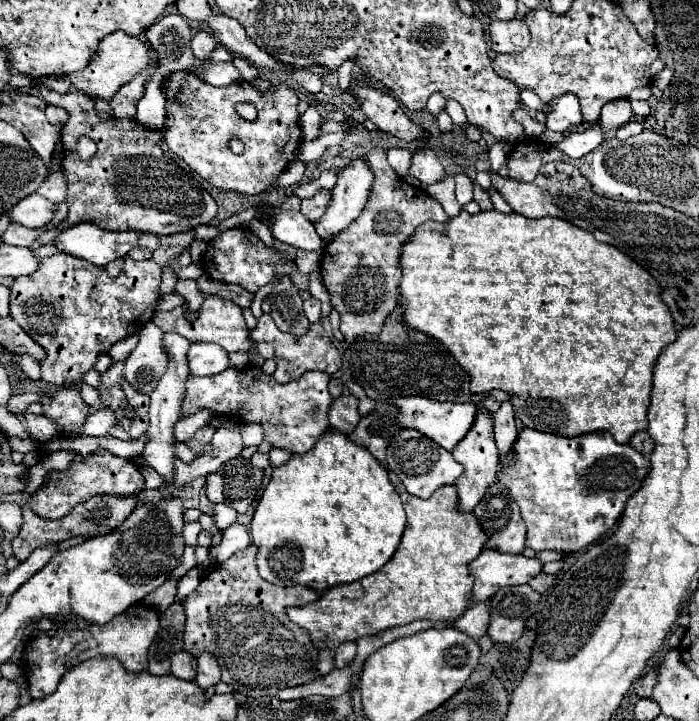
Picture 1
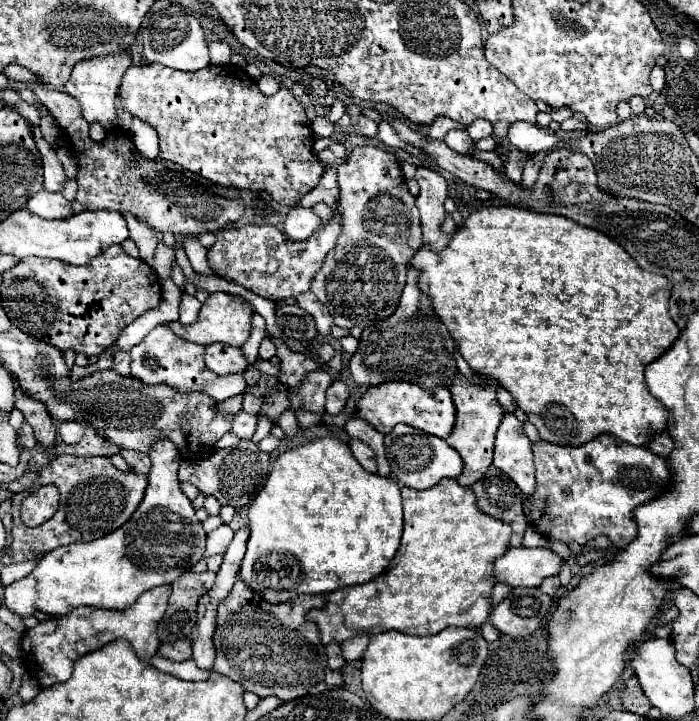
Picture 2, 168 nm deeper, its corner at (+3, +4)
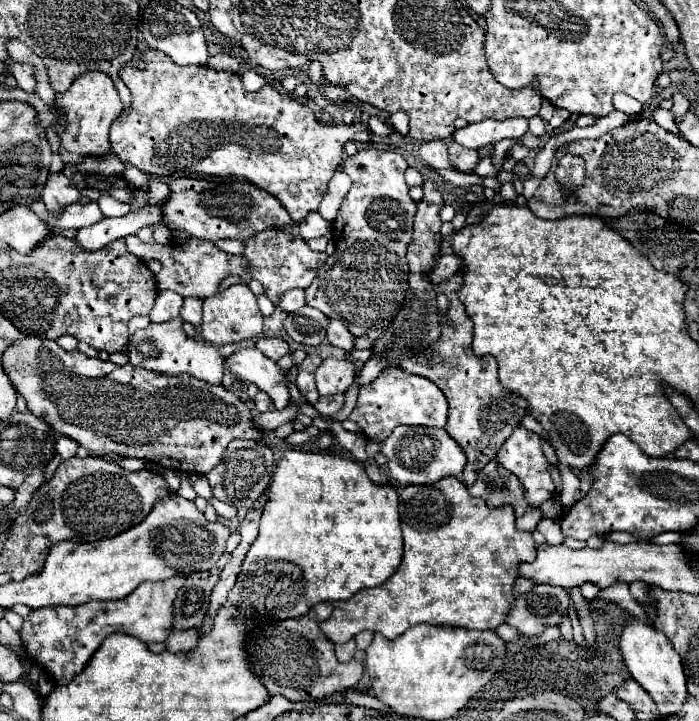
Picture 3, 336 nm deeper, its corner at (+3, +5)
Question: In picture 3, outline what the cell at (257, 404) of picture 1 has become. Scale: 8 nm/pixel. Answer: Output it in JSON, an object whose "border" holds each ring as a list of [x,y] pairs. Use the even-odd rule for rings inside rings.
{"border":[[[328,357],[316,371],[316,389],[320,395],[346,393],[356,375],[354,361]]]}

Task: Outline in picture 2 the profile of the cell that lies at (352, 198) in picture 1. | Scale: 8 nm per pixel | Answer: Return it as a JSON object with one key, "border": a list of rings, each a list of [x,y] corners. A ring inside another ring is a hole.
{"border":[[[340,206],[330,210],[330,220],[326,220],[326,228],[318,228],[308,240],[290,242],[282,236],[282,232],[274,226],[238,226],[224,228],[216,232],[216,242],[208,250],[208,266],[218,276],[236,282],[254,294],[268,296],[270,300],[296,298],[300,292],[310,288],[312,276],[320,270],[326,254],[336,246],[340,236]]]}

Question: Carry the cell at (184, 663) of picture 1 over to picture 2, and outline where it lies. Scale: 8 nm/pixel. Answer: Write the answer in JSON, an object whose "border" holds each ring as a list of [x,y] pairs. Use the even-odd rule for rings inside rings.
{"border":[[[176,640],[174,644],[162,644],[158,648],[158,656],[168,658],[172,662],[184,662],[192,658],[192,648],[188,640]]]}

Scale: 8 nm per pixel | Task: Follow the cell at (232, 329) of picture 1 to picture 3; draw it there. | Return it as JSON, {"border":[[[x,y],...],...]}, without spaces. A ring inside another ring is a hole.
{"border":[[[236,283],[224,291],[218,291],[214,297],[204,299],[204,319],[200,327],[202,341],[210,345],[240,343],[244,339],[254,339],[262,333],[262,315],[256,303],[256,295],[246,283]]]}

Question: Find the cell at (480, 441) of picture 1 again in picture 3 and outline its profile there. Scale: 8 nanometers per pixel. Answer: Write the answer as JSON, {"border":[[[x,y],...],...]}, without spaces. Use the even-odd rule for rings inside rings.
{"border":[[[460,273],[452,275],[440,285],[434,285],[436,293],[442,293],[448,299],[446,319],[440,321],[442,325],[440,341],[432,343],[432,357],[428,359],[408,357],[404,359],[400,369],[412,375],[428,377],[446,395],[450,405],[446,429],[468,455],[468,463],[464,467],[464,483],[472,485],[478,473],[484,469],[484,465],[496,457],[496,451],[504,445],[504,439],[508,439],[508,435],[512,435],[512,431],[520,425],[522,417],[528,415],[528,403],[518,393],[508,391],[498,381],[498,365],[492,355],[482,357],[474,355],[472,351],[474,323],[470,321],[464,305],[458,299],[460,285],[462,285]]]}

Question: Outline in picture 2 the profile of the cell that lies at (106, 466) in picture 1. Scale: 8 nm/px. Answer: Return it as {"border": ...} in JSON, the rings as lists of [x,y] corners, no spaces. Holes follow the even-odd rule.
{"border":[[[38,488],[22,502],[22,522],[26,526],[44,524],[58,508],[60,492],[58,488]]]}

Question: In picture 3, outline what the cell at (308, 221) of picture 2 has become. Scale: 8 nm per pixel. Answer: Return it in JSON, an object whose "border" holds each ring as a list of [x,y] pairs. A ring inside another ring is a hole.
{"border":[[[310,213],[306,219],[302,219],[300,223],[298,223],[298,227],[300,227],[300,235],[302,235],[302,239],[304,241],[308,241],[308,239],[318,239],[318,237],[330,237],[330,227],[332,227],[332,223],[330,221],[326,221],[326,219],[322,219],[320,217],[320,213]]]}

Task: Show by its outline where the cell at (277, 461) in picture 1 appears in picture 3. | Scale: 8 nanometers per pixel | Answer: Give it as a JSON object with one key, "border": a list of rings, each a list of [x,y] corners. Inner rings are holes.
{"border":[[[240,349],[232,357],[228,357],[228,367],[232,375],[242,383],[254,383],[260,391],[264,391],[276,409],[284,409],[290,401],[288,393],[288,373],[282,371],[276,361],[264,357],[258,349]]]}

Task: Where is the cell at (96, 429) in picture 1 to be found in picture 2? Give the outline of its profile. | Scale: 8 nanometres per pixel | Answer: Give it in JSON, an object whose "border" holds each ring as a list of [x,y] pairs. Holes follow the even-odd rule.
{"border":[[[66,420],[60,424],[58,434],[66,444],[76,444],[84,436],[84,424],[76,424],[74,420]]]}

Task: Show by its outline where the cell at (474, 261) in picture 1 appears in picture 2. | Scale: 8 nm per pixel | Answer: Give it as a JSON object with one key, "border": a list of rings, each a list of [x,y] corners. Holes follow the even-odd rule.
{"border":[[[484,206],[472,212],[464,220],[464,224],[454,232],[450,244],[442,252],[434,252],[432,248],[428,248],[428,244],[424,244],[412,256],[410,266],[418,268],[420,272],[418,288],[432,300],[434,312],[440,316],[448,332],[454,336],[462,358],[470,364],[474,372],[478,372],[480,376],[488,380],[500,382],[512,394],[512,398],[524,410],[528,420],[538,428],[538,434],[542,440],[554,442],[554,444],[566,444],[566,446],[580,446],[596,438],[598,434],[614,434],[622,442],[644,446],[648,440],[648,434],[664,430],[668,412],[648,392],[646,382],[644,382],[644,368],[646,364],[662,356],[680,334],[678,326],[672,322],[668,314],[668,300],[670,300],[672,286],[666,276],[644,272],[632,260],[632,256],[628,256],[628,252],[624,252],[624,248],[620,248],[606,234],[580,226],[568,218],[554,216],[554,214],[536,214],[526,208],[514,208],[514,206]]]}

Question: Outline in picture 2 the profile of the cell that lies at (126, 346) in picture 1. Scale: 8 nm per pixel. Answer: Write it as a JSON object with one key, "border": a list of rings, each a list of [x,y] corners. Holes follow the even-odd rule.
{"border":[[[118,352],[114,356],[114,370],[118,370],[122,376],[130,376],[130,354],[128,352]]]}

